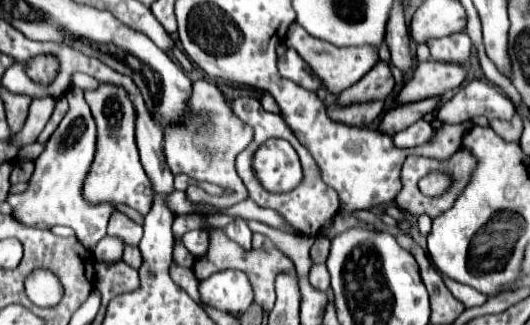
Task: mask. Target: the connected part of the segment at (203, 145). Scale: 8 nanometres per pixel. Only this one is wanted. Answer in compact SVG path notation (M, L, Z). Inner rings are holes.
M202 79L194 83L190 107L192 107L192 113L196 115L194 127L198 129L190 133L186 131L186 127L168 127L168 131L164 133L164 155L166 155L168 167L174 175L186 173L188 177L196 181L208 181L208 183L214 183L214 185L220 185L232 191L232 195L209 196L199 187L191 185L186 190L186 196L190 201L210 203L214 207L230 207L248 197L246 187L236 173L234 161L236 161L236 155L242 149L246 149L246 145L252 141L252 129L246 123L240 123L240 119L232 115L224 95L210 81Z

